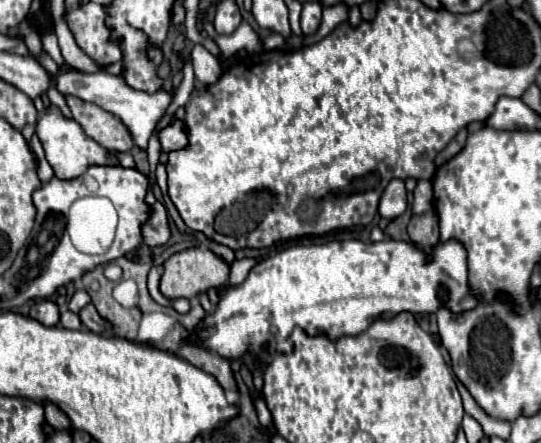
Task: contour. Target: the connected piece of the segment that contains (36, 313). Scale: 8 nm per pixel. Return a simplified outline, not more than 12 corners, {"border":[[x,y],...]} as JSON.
{"border":[[43,299],[29,317],[45,327],[59,325],[57,303]]}

